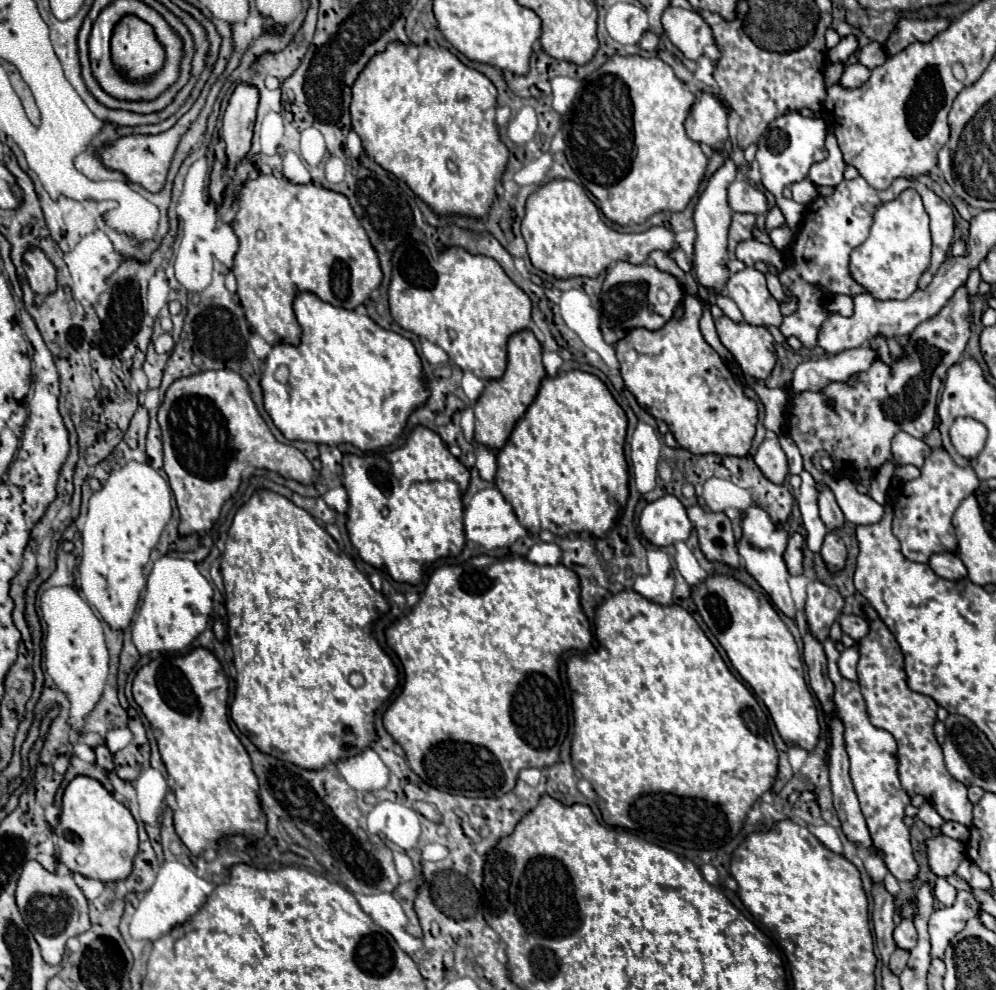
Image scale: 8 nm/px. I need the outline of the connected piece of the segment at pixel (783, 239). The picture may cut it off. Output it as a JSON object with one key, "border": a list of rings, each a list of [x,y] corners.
{"border":[[[783,224],[782,226],[773,229],[769,233],[769,237],[772,241],[772,245],[776,249],[781,250],[792,242],[794,234],[786,224]]]}

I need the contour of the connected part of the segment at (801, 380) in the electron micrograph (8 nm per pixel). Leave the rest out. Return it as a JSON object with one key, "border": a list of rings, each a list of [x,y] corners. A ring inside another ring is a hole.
{"border":[[[870,346],[844,350],[830,358],[808,360],[794,370],[790,390],[792,394],[800,394],[806,390],[822,392],[824,386],[832,382],[848,382],[854,374],[868,370],[874,360],[878,360],[878,352]]]}

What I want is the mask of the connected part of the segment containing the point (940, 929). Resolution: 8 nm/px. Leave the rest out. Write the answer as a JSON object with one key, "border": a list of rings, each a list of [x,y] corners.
{"border":[[[960,890],[954,906],[934,910],[928,920],[930,944],[932,944],[932,958],[944,958],[946,946],[952,938],[962,930],[966,920],[980,910],[978,902],[974,900],[972,892]]]}

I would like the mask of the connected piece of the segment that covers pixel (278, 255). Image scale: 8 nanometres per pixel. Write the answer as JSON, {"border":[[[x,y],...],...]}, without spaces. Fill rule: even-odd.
{"border":[[[260,174],[256,180],[248,180],[240,188],[238,206],[240,210],[232,222],[232,228],[240,240],[240,248],[234,256],[232,272],[238,280],[240,304],[248,322],[252,324],[252,330],[270,346],[300,344],[300,326],[292,308],[298,292],[312,292],[332,306],[356,310],[370,298],[370,292],[380,286],[382,270],[378,254],[372,248],[366,230],[354,216],[346,196],[326,190],[318,184],[300,186],[292,184],[284,176]]]}

